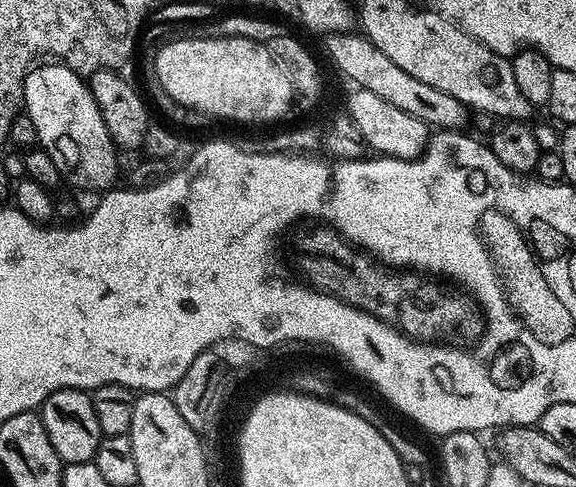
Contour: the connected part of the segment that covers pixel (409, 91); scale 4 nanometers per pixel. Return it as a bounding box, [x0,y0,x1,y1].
[325,33,469,130]

